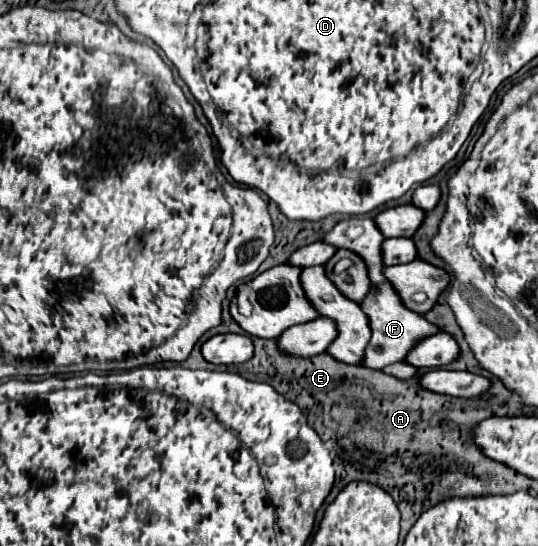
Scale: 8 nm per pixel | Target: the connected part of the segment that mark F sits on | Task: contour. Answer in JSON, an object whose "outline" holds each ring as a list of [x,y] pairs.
{"outline":[[[377,274],[377,278],[371,280],[371,282],[373,282],[371,290],[369,290],[367,298],[361,302],[361,308],[367,314],[371,330],[373,330],[373,336],[371,336],[371,342],[367,346],[363,366],[381,370],[387,364],[403,360],[417,342],[421,342],[423,338],[427,338],[431,334],[437,334],[441,330],[435,324],[431,324],[423,314],[407,310],[407,306],[403,306],[403,302],[399,302],[399,294],[395,294],[393,286],[385,278],[381,278]]]}

